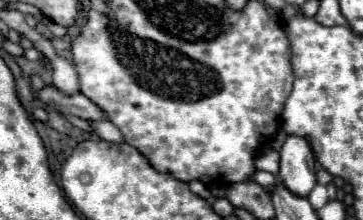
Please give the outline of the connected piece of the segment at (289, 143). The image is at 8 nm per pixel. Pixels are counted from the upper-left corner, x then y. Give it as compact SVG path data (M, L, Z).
M287 136L281 148L279 180L297 196L307 196L315 186L315 156L303 136Z

